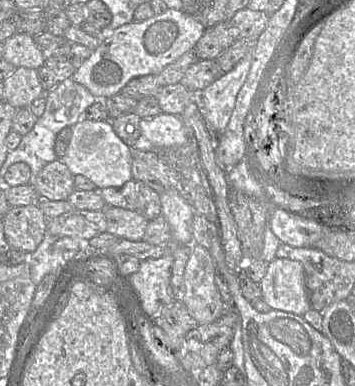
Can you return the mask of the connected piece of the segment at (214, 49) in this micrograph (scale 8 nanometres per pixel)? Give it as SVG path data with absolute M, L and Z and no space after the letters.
M221 22L206 28L194 47L198 60L216 60L216 58L235 41L235 30L229 22Z

